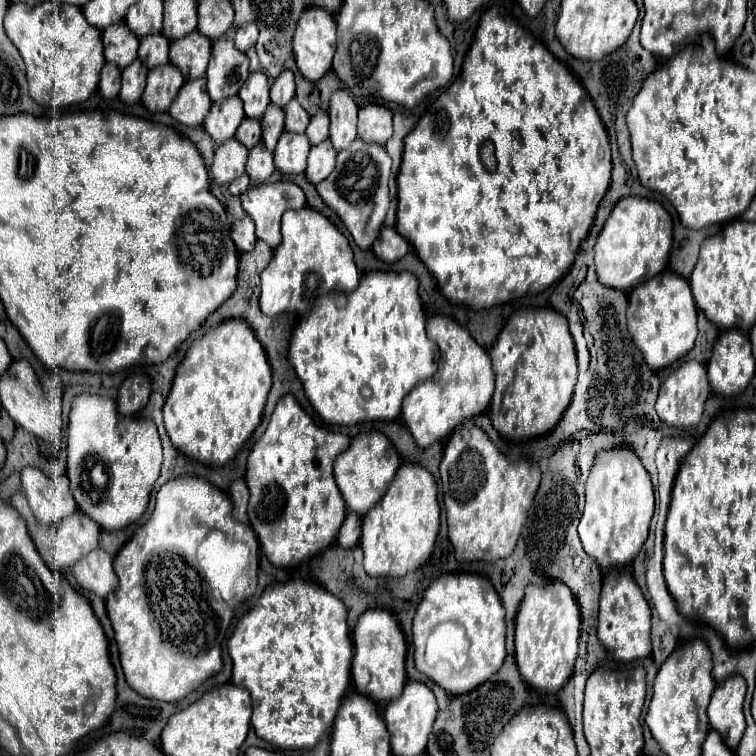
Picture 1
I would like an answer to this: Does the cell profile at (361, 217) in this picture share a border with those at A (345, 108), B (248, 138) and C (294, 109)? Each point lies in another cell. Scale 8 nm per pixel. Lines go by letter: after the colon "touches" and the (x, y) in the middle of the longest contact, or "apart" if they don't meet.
A: touches (348, 146)
B: apart
C: apart

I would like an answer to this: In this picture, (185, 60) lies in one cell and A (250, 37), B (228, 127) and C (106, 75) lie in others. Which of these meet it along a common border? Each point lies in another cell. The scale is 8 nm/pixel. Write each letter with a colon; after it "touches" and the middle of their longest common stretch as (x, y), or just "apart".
A: apart
B: apart
C: apart

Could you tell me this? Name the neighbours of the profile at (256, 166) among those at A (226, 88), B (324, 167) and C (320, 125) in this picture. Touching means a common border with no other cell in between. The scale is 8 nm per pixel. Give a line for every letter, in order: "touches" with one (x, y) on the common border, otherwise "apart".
A: apart
B: apart
C: apart

